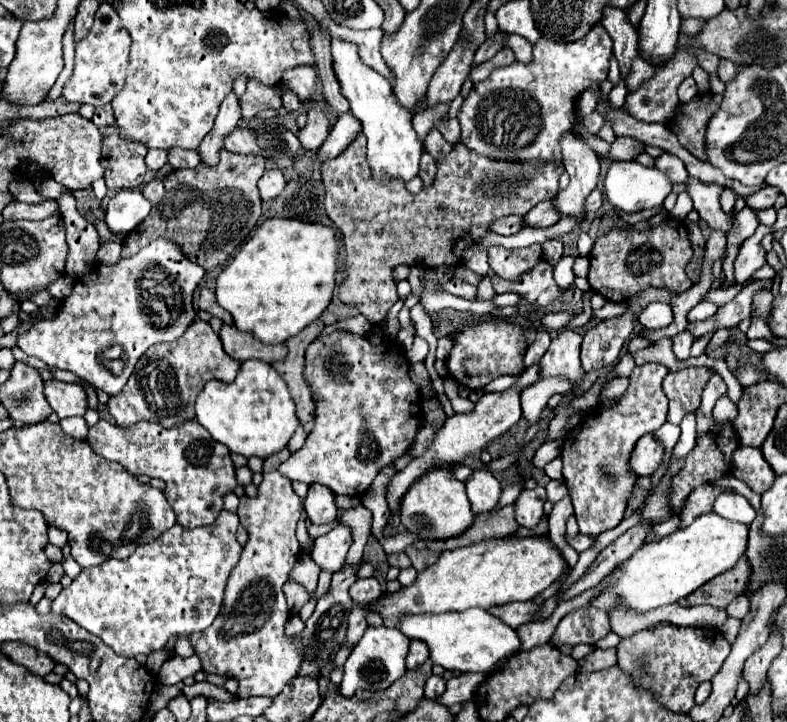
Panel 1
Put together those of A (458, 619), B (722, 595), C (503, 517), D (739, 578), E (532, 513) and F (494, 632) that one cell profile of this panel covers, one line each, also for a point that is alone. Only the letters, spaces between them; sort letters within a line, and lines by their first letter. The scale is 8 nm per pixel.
A F
B D
C
E

